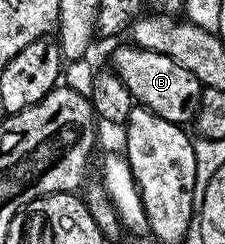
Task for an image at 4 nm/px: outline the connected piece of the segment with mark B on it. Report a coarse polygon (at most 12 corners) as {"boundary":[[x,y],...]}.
{"boundary":[[119,46],[110,69],[136,103],[194,123],[204,86],[177,60]]}

